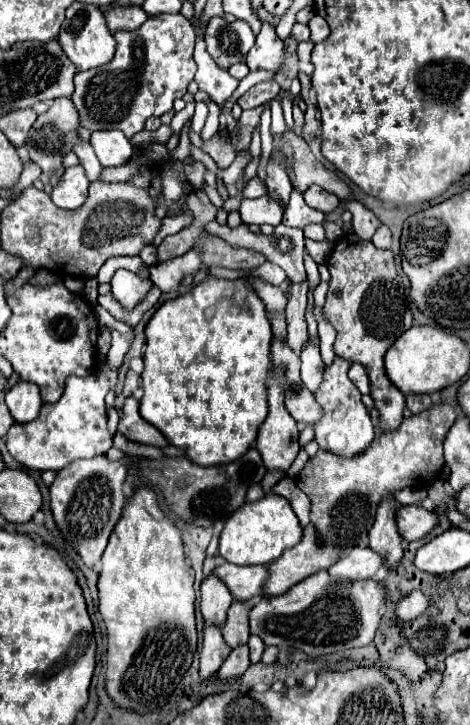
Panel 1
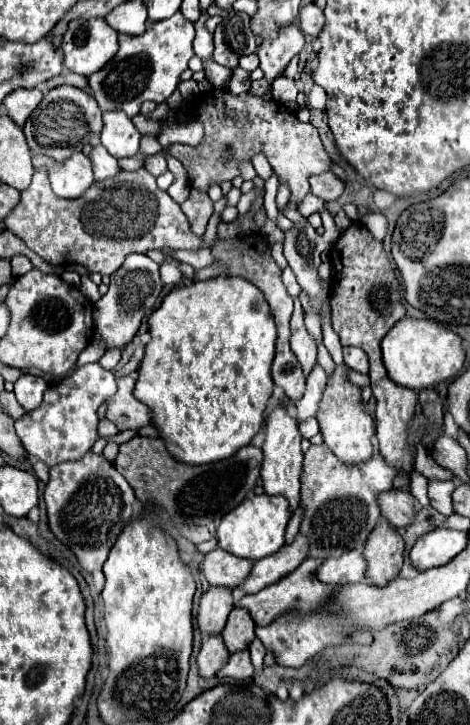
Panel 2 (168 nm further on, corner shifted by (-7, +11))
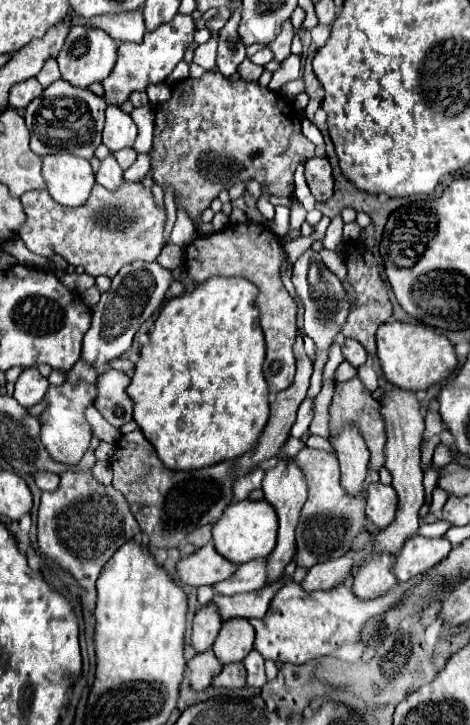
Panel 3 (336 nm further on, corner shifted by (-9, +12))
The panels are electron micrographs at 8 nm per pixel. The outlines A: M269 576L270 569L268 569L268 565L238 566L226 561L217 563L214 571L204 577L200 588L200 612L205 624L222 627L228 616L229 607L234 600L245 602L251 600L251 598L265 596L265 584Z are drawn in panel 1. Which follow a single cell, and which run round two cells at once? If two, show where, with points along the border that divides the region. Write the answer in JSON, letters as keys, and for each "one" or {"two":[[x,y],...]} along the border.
{"A":{"two":[[214,571],[225,585],[234,599]]}}

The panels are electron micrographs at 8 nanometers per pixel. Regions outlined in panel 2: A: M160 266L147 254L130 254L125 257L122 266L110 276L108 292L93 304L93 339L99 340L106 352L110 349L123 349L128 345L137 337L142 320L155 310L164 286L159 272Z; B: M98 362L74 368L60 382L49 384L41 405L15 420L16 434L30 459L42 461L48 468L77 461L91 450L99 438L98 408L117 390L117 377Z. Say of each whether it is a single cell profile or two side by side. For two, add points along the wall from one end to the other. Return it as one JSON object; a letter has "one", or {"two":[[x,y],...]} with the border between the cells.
{"A":"one","B":"one"}

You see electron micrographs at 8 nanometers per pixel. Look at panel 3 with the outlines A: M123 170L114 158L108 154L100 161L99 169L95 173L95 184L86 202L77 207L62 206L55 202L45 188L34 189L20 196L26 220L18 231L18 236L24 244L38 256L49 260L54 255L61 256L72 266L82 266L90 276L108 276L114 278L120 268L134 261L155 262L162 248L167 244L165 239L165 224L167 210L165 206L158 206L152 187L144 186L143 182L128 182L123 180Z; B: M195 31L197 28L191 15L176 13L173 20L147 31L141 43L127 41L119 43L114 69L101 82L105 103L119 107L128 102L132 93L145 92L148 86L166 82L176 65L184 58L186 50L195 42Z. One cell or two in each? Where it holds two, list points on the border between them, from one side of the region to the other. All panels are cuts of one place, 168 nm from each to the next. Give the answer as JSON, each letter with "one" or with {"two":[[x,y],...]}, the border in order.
{"A":{"two":[[123,180],[114,190],[109,190],[100,183],[95,183]]},"B":"one"}

